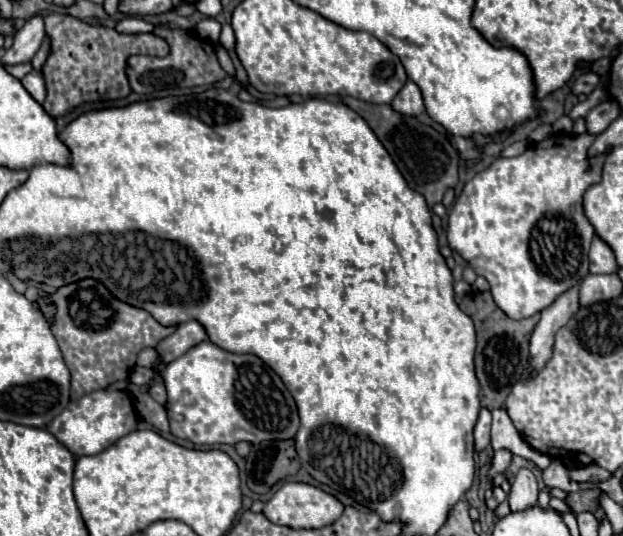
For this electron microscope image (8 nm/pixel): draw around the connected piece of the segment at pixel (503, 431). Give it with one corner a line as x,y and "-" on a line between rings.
504,409
492,411
492,449
510,449
514,455
519,455
534,462
540,469
550,465
550,457
530,447
514,429
510,417
506,417

